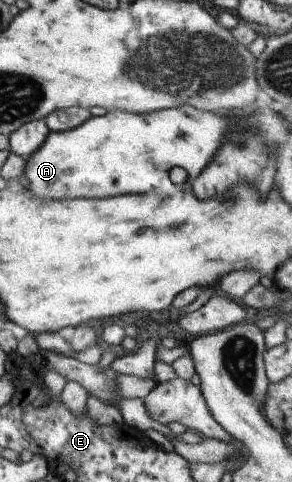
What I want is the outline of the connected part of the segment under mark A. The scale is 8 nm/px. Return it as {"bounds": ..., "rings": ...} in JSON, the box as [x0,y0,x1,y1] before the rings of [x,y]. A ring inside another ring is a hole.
{"bounds":[20,107,229,200],"rings":[[[171,107],[171,109],[159,109],[155,113],[141,113],[141,114],[132,114],[124,111],[114,111],[114,112],[105,112],[101,116],[89,116],[83,123],[80,123],[77,127],[62,131],[62,132],[49,132],[44,139],[40,148],[37,148],[33,153],[30,153],[26,158],[23,158],[25,164],[23,164],[23,173],[20,177],[23,182],[26,183],[24,187],[25,190],[28,190],[36,198],[45,198],[48,200],[57,200],[57,199],[69,199],[69,198],[83,198],[86,200],[96,200],[103,199],[105,197],[113,197],[113,195],[123,195],[125,194],[155,194],[160,198],[164,198],[174,194],[175,191],[179,191],[180,186],[175,183],[171,183],[169,180],[169,170],[173,167],[181,167],[187,175],[189,175],[189,185],[191,181],[199,175],[199,171],[202,171],[205,168],[207,163],[210,164],[210,161],[214,159],[214,155],[220,146],[221,137],[223,137],[223,131],[227,131],[227,125],[229,121],[223,123],[223,117],[217,115],[217,113],[211,113],[211,111],[197,111],[193,107]]]}

